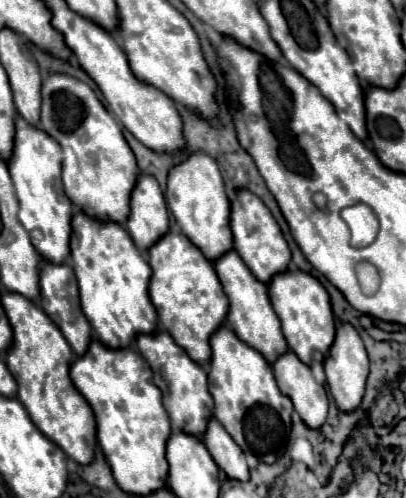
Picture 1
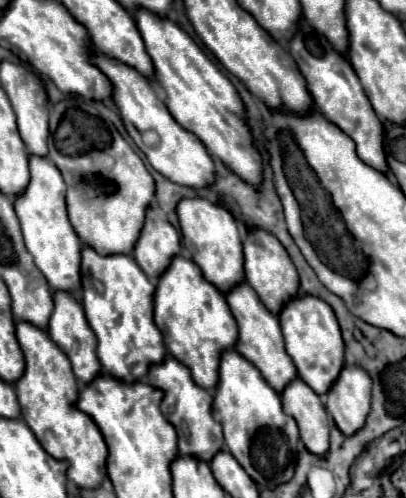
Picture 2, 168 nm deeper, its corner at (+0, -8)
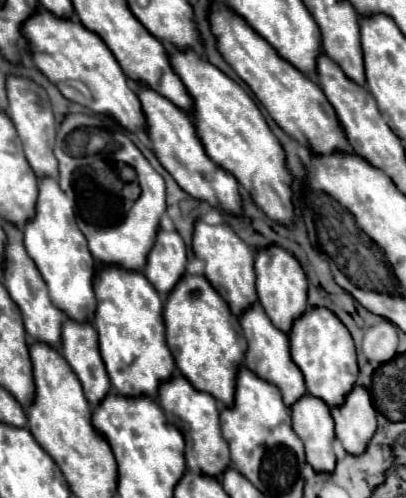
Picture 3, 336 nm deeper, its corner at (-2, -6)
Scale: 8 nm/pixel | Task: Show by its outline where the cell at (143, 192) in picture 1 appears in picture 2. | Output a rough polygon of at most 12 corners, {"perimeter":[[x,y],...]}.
{"perimeter":[[153,208],[133,250],[151,280],[179,254],[177,230]]}

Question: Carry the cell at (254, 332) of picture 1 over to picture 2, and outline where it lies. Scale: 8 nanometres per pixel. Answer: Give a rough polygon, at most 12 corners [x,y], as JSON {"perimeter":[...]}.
{"perimeter":[[243,282],[225,294],[235,350],[275,390],[297,378],[277,316]]}

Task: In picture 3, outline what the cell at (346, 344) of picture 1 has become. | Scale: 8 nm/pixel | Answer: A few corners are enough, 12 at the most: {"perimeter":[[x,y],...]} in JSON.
{"perimeter":[[365,386],[331,408],[343,448],[359,454],[377,412]]}

